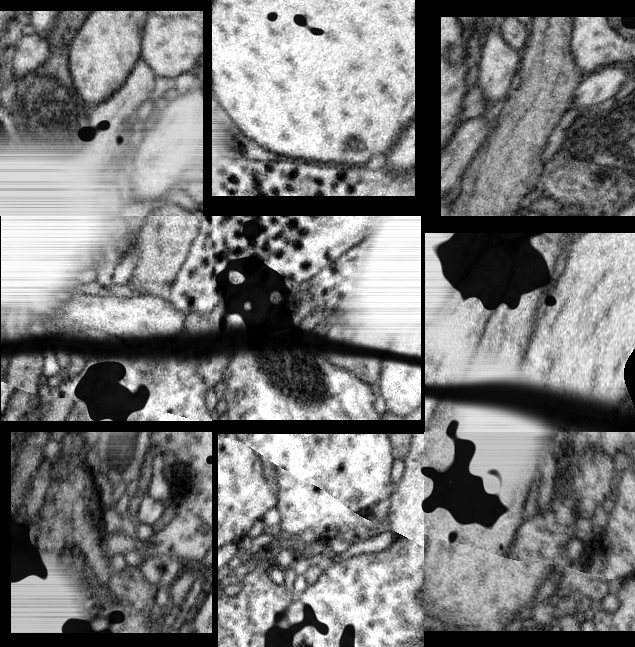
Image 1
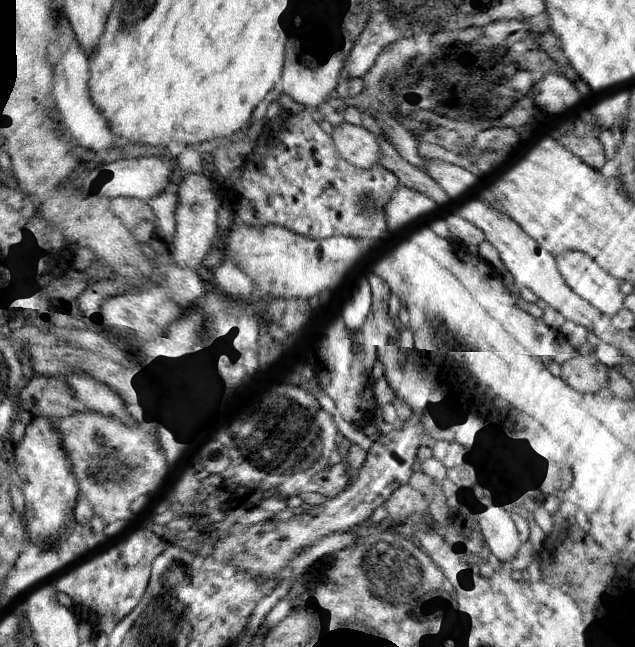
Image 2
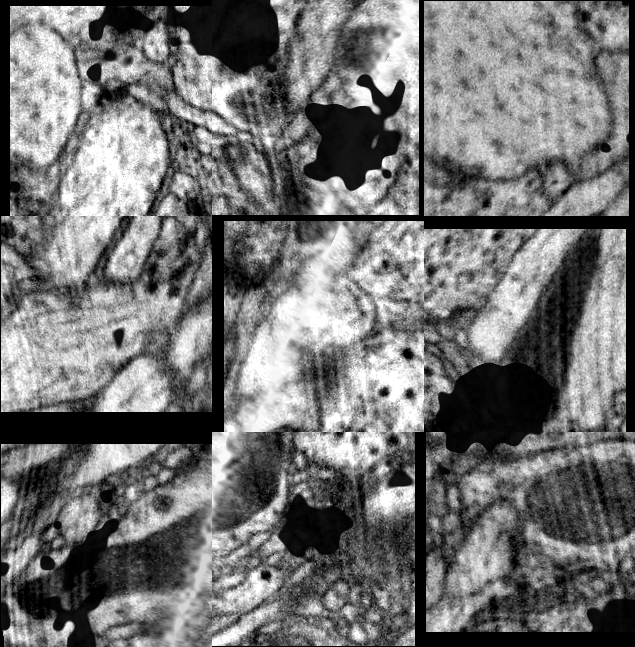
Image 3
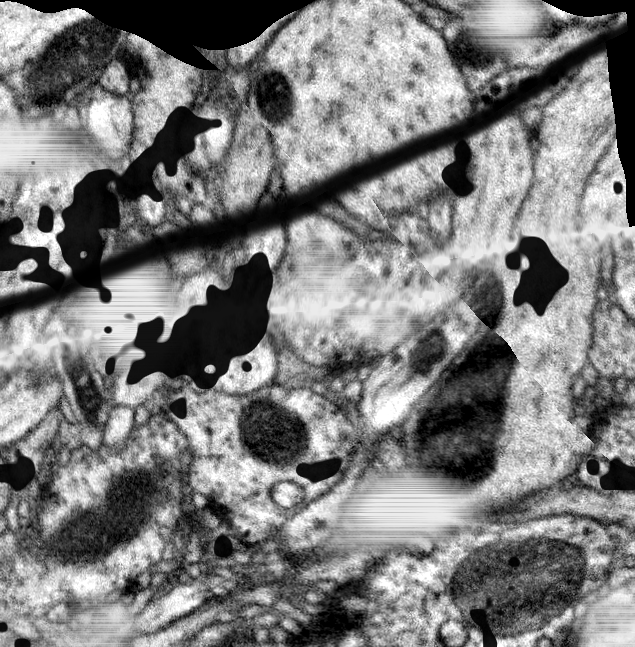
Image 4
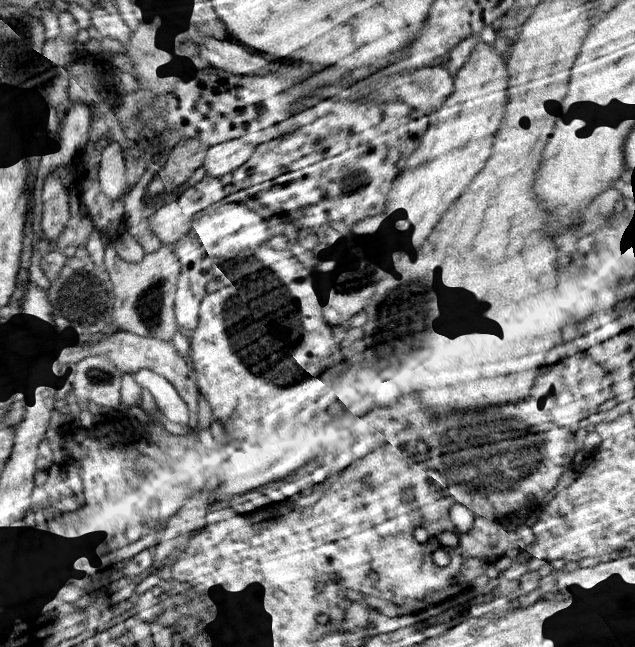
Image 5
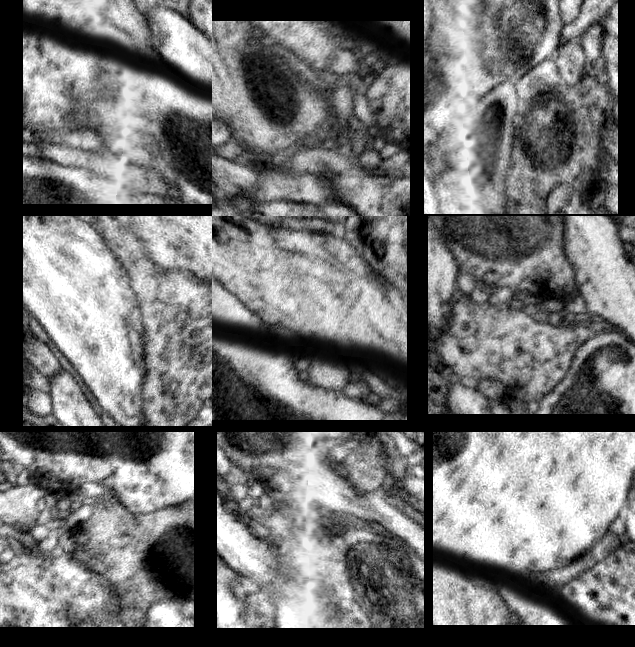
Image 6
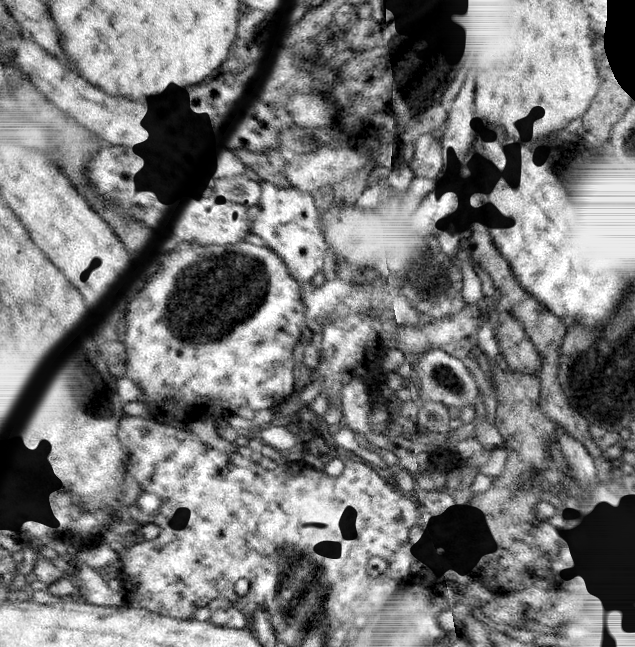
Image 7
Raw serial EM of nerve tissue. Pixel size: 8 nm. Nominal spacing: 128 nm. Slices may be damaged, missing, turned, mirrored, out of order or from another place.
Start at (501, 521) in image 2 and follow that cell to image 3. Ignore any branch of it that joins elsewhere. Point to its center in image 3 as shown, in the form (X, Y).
(263, 583)

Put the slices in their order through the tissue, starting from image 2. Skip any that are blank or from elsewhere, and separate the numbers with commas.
2, 6, 3, 4, 5, 7, 1

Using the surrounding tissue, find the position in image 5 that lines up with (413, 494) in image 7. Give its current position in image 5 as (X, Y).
(167, 542)

